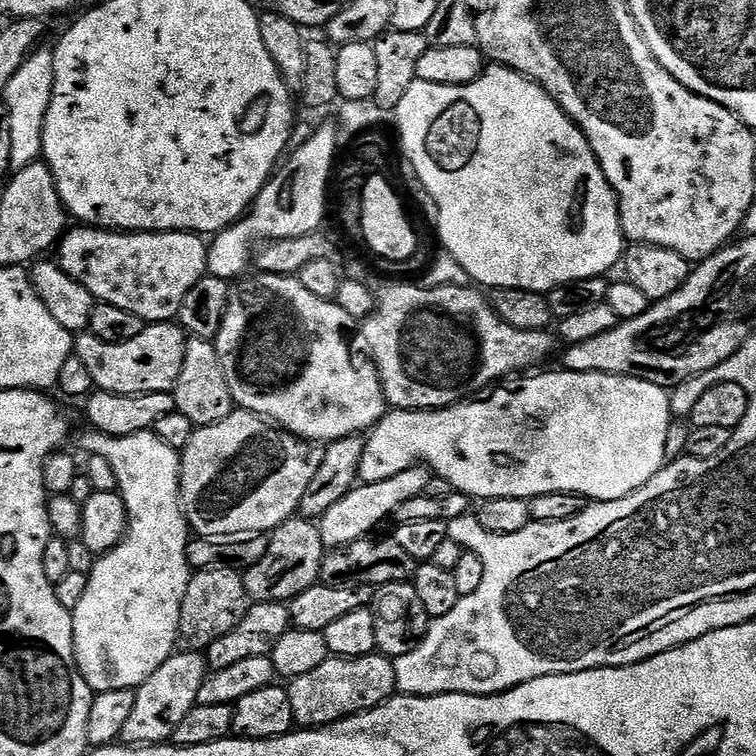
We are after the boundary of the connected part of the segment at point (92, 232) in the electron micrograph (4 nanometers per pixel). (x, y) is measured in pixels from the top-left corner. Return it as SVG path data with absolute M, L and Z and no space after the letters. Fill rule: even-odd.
M76 226L73 232L72 229L65 231L58 244L59 252L58 263L60 269L66 274L70 274L70 278L74 278L74 282L82 282L82 286L86 286L86 290L90 290L93 301L109 304L110 306L119 306L122 310L130 310L134 314L138 314L138 318L142 318L148 324L163 324L175 321L180 314L182 298L186 298L186 294L194 286L194 282L198 282L208 272L208 244L203 235L194 232L122 232L111 228Z

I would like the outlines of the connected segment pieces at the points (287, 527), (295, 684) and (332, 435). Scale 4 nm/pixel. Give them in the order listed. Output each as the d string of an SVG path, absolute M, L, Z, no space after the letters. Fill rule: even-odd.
M293 518L273 528L262 562L254 562L243 573L248 599L252 602L290 602L302 590L310 590L320 578L326 549L319 527L311 519Z
M379 654L363 656L362 658L342 658L329 655L322 666L310 670L310 674L302 674L302 678L294 678L287 685L290 698L290 710L294 710L296 724L301 729L324 728L327 724L333 724L339 720L345 720L348 716L356 716L359 712L368 712L371 708L377 708L379 704L385 704L391 700L397 691L396 666L389 657Z
M248 274L237 279L231 285L228 293L224 317L214 341L218 350L218 358L222 362L222 370L226 370L226 382L230 386L233 401L243 411L262 416L273 425L279 426L284 431L291 432L293 436L298 436L301 440L309 442L341 440L347 436L358 436L367 433L375 428L386 411L384 391L380 385L380 379L375 367L368 366L368 369L363 372L362 369L356 368L355 362L352 361L352 348L348 345L348 327L353 326L353 324L353 318L350 314L346 314L346 311L342 310L342 306L337 304L335 300L323 300L315 296L315 294L310 294L310 290L306 290L306 286L302 286L297 277L275 276L274 274Z

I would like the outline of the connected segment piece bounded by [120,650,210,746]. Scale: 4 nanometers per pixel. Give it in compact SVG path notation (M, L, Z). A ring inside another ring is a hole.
M173 652L170 658L166 658L166 662L162 662L162 666L158 666L158 670L154 670L154 674L150 674L150 678L146 678L146 682L142 682L139 688L135 689L134 711L130 713L126 726L122 726L120 740L128 746L160 746L171 741L174 730L178 730L182 718L186 718L186 714L190 714L190 710L196 707L198 690L202 690L202 682L208 677L209 671L204 652Z

